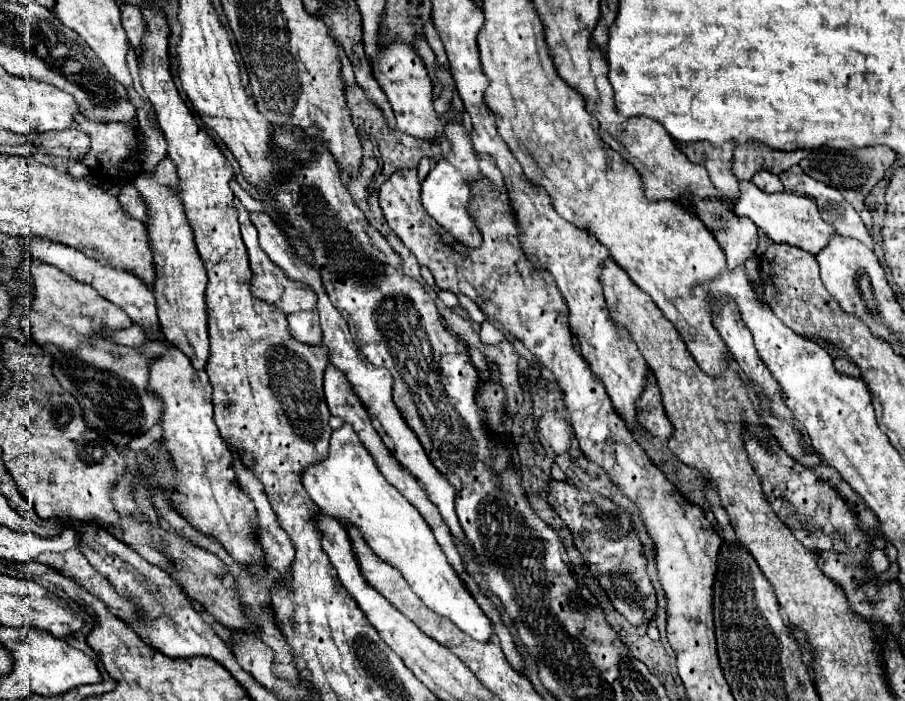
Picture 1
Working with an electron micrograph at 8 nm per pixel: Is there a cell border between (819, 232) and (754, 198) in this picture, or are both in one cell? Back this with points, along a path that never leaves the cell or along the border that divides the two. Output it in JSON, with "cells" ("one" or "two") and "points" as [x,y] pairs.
{"cells":"one","points":[[801,226]]}

